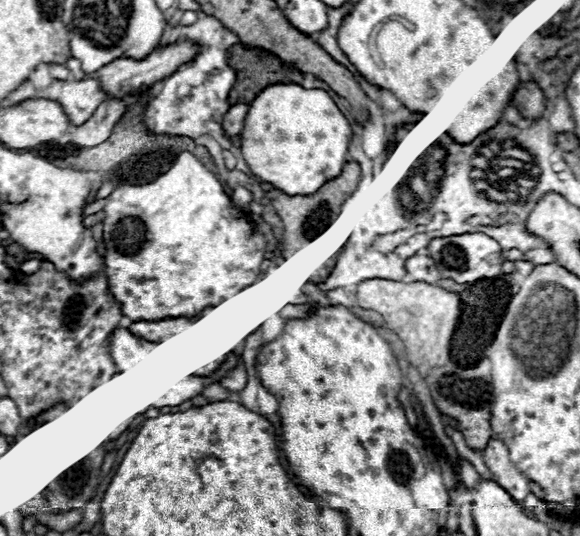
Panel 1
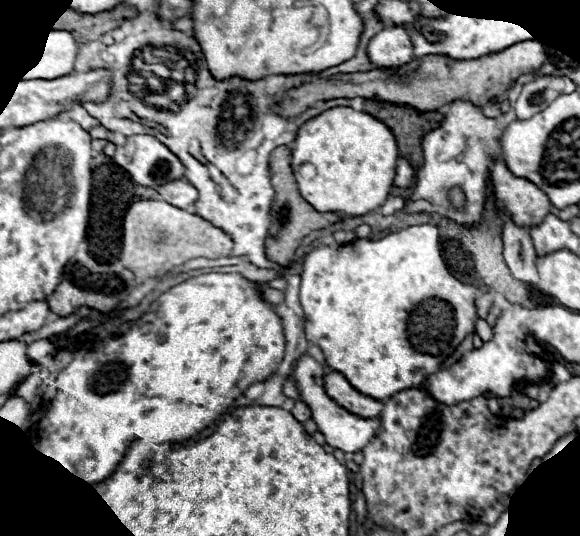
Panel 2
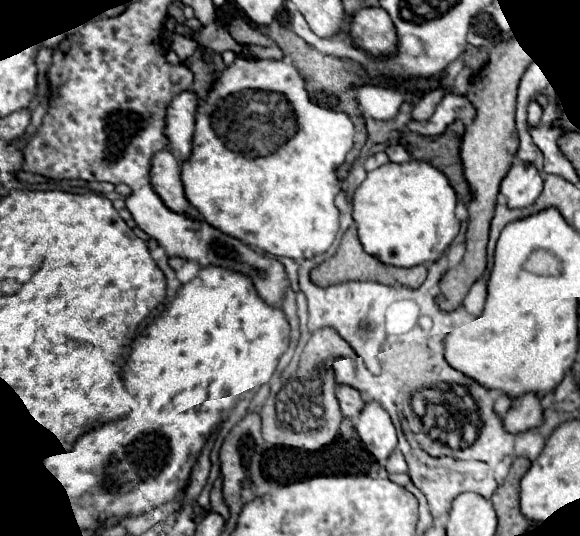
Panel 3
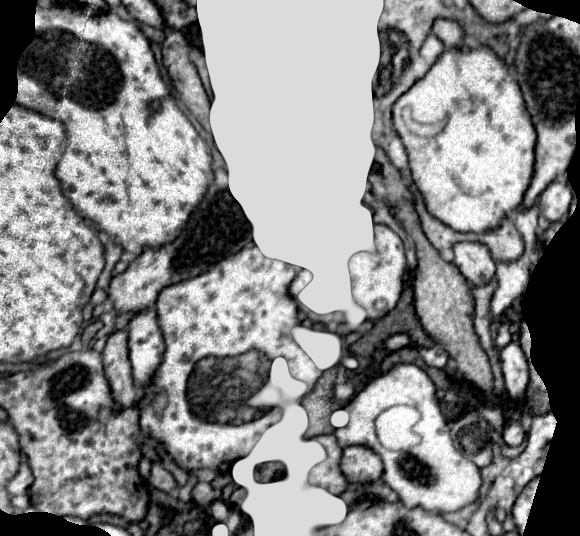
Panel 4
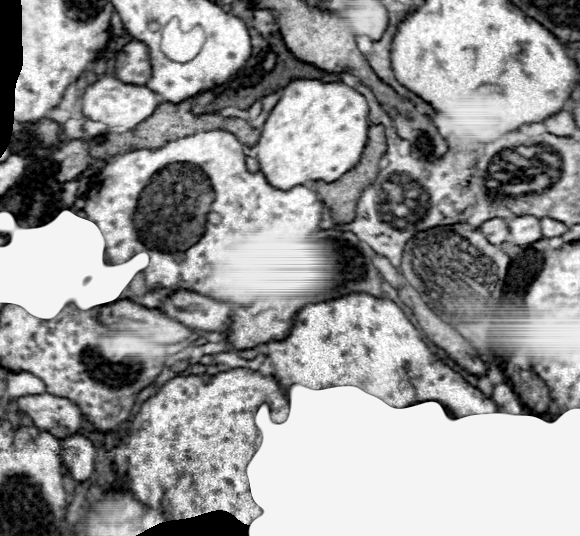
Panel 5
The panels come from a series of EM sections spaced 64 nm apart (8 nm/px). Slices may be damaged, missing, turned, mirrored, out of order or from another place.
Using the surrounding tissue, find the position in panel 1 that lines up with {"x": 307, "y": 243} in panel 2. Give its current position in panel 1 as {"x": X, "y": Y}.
{"x": 282, "y": 231}

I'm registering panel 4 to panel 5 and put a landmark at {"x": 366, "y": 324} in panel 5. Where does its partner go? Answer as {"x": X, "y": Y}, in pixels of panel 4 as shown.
{"x": 179, "y": 168}

